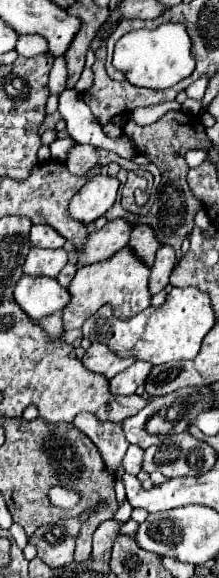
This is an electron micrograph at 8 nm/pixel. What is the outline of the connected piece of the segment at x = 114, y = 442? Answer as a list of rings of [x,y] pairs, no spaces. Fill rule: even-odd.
[[[80,412],[74,418],[74,426],[82,434],[86,434],[100,450],[106,470],[116,478],[116,496],[118,496],[118,502],[122,504],[126,498],[124,484],[122,484],[122,476],[124,476],[122,460],[124,460],[126,450],[130,446],[124,432],[122,432],[122,426],[114,424],[114,422],[102,422],[92,412]]]

